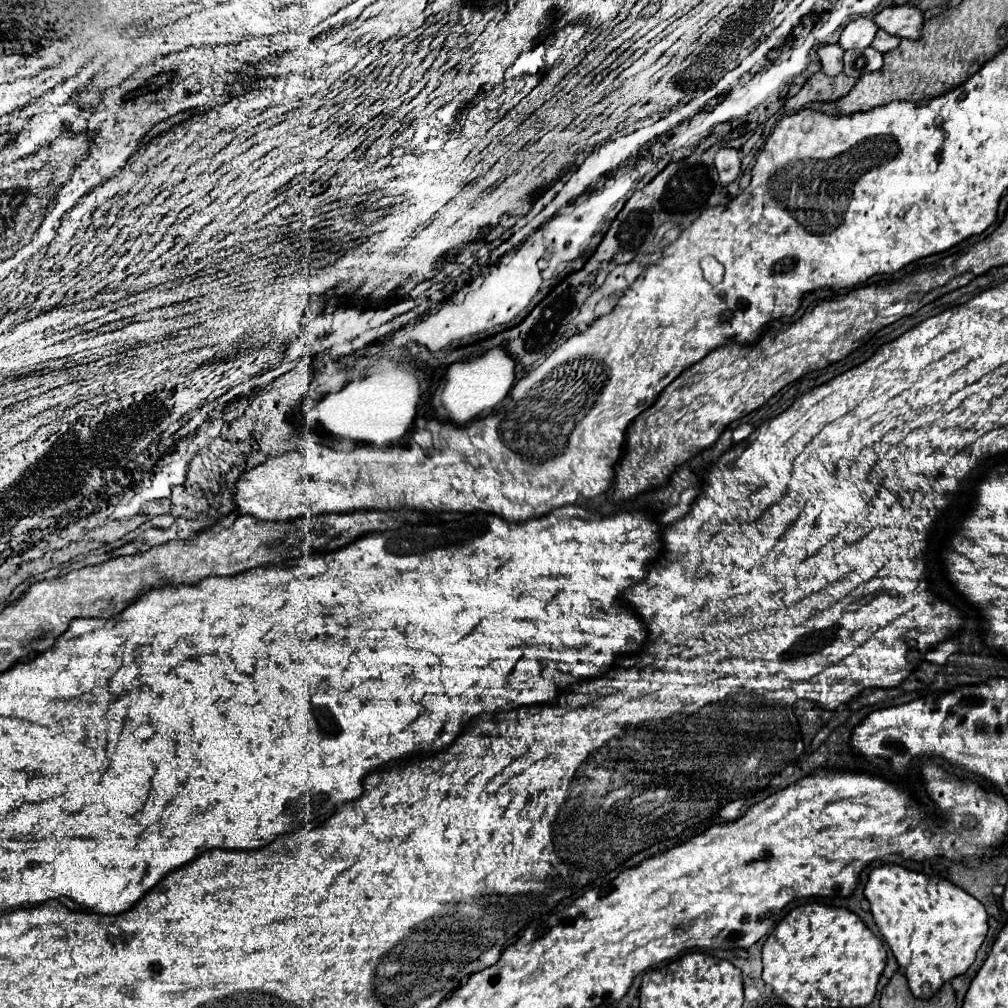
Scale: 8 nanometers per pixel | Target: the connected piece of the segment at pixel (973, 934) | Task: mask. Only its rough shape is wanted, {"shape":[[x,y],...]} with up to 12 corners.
{"shape":[[870,873],[874,923],[924,999],[964,975],[986,909],[946,879]]}

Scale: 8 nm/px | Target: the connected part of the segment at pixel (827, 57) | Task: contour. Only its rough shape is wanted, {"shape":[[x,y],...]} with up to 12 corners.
{"shape":[[824,45],[818,49],[826,75],[842,73],[844,49]]}

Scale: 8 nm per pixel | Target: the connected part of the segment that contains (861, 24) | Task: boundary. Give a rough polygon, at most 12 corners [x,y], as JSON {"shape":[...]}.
{"shape":[[858,17],[846,25],[838,43],[844,49],[864,49],[878,27]]}

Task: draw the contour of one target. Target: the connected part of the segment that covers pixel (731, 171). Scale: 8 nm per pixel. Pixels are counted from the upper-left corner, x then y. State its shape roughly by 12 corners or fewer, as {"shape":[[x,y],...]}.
{"shape":[[724,147],[714,157],[722,185],[740,175],[740,151]]}

